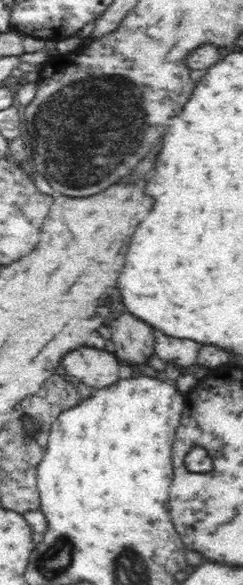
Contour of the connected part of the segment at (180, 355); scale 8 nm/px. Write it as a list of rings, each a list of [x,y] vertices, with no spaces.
[[[156,332],[156,344],[154,353],[166,363],[171,361],[183,371],[196,364],[200,352],[200,344],[188,338],[174,338],[166,336],[162,332]]]

